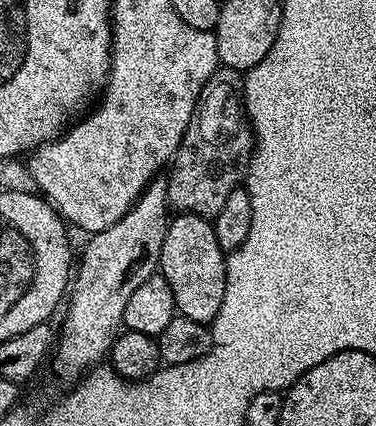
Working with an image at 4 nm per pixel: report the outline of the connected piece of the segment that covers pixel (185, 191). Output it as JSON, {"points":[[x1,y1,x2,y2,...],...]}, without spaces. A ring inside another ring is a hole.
{"points":[[219,67,218,71,212,74,212,78,208,78,206,89,202,91,196,110,188,122,188,130,168,168,170,176,168,175,166,180,166,197,170,199,170,207,175,213,191,212,197,216,216,217,220,214,228,194,232,194,232,190,245,181,246,169,250,166,256,141,244,107,243,79,243,73,235,68,224,67]]}

